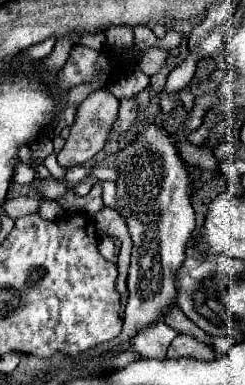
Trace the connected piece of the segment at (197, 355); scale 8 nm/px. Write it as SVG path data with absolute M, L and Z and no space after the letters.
M179 334L179 336L175 336L173 342L171 342L171 346L169 346L169 350L167 350L167 358L175 358L175 360L177 360L177 358L213 360L215 354L213 354L213 350L211 350L207 344L195 340L193 336Z

